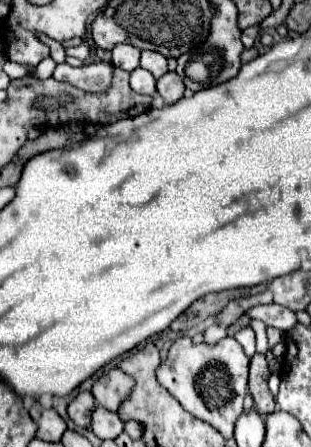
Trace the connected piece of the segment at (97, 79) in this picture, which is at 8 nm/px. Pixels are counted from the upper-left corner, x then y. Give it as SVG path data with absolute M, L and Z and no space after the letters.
M61 63L55 69L55 79L57 81L67 81L77 89L83 89L87 93L101 93L111 87L113 79L113 65L111 63L93 63L93 65L83 65L79 69Z

